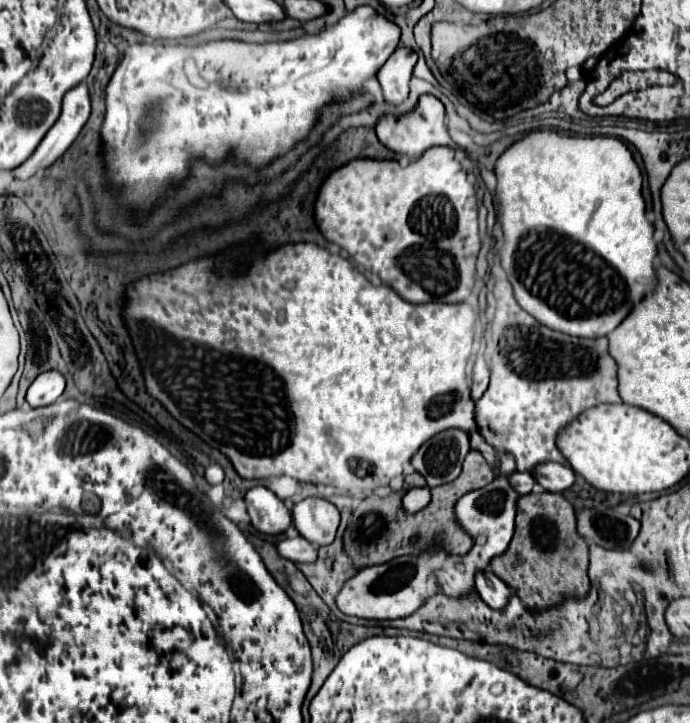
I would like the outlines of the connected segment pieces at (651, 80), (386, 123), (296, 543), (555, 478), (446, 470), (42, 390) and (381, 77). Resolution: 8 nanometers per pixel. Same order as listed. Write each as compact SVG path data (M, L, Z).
M626 71L610 85L610 89L606 89L602 95L598 95L598 101L594 101L594 103L610 105L616 97L620 97L628 91L646 89L652 85L666 85L666 83L674 83L672 75L666 71Z
M422 95L414 113L412 115L404 115L400 119L394 119L392 115L386 115L378 121L376 125L376 135L380 139L382 145L386 145L390 151L394 153L402 153L408 155L412 159L418 159L424 155L426 149L436 147L436 145L448 145L448 147L456 147L456 143L452 141L448 127L446 127L446 109L444 105L432 97L432 95Z
M296 535L292 539L284 537L276 547L278 547L278 553L282 557L286 557L294 563L310 563L316 557L316 547L300 535Z
M550 463L550 465L538 465L538 469L534 469L532 477L548 493L564 493L576 481L576 475L574 475L574 471L570 467L566 467L566 465L554 465L554 463Z
M458 429L438 433L438 437L432 437L418 449L412 457L412 467L430 487L450 483L460 475L462 461L470 451L468 443L468 435Z
M60 371L42 373L38 381L34 381L26 393L26 401L30 407L44 407L52 405L64 391L64 375Z
M398 47L390 59L382 65L378 71L378 81L384 93L384 101L398 107L406 101L410 93L410 79L412 79L412 69L416 65L416 53L406 47Z

